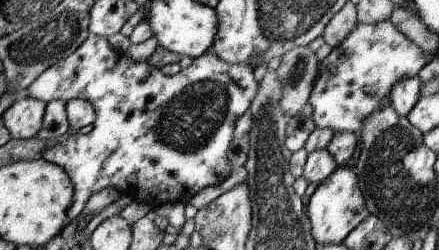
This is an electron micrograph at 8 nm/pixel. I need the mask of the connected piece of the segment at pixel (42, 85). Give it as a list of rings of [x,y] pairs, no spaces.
[[[88,33],[75,51],[44,69],[22,92],[45,103],[54,99],[65,102],[79,98],[94,107],[91,131],[70,136],[65,142],[58,142],[42,151],[42,158],[58,165],[67,174],[74,189],[64,225],[79,215],[93,192],[106,187],[115,188],[115,163],[125,165],[121,169],[131,175],[131,198],[154,208],[168,201],[187,201],[204,187],[223,181],[231,169],[226,151],[235,120],[248,109],[256,84],[250,65],[227,63],[214,52],[203,53],[192,59],[186,69],[167,76],[148,62],[134,62],[125,53],[117,53],[103,36]]]

